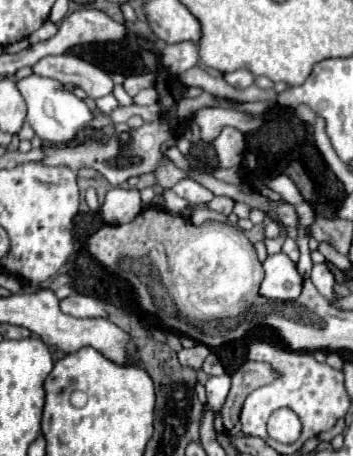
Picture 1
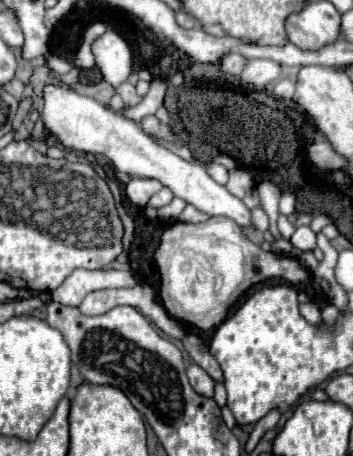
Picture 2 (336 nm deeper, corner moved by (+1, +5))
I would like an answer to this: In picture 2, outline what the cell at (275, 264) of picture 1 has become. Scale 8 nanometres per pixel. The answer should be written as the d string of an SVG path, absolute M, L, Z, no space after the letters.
M302 225L302 227L296 229L296 233L292 235L290 241L292 241L294 247L298 247L302 251L312 251L316 247L316 233L310 227Z

